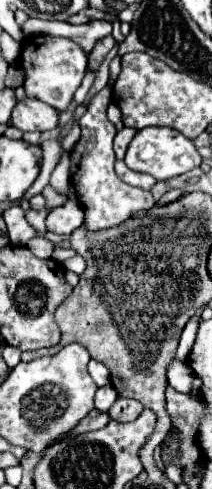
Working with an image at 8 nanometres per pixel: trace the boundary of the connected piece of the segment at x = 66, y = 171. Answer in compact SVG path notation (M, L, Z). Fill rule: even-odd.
M64 151L54 173L52 173L52 179L50 179L50 185L60 193L60 195L66 195L68 193L68 181L70 181L70 153Z

